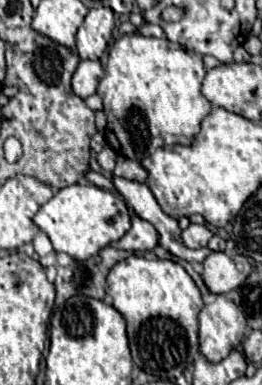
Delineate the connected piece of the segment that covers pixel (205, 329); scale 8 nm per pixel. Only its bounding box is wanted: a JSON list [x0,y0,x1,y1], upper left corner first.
[200,295,246,363]

